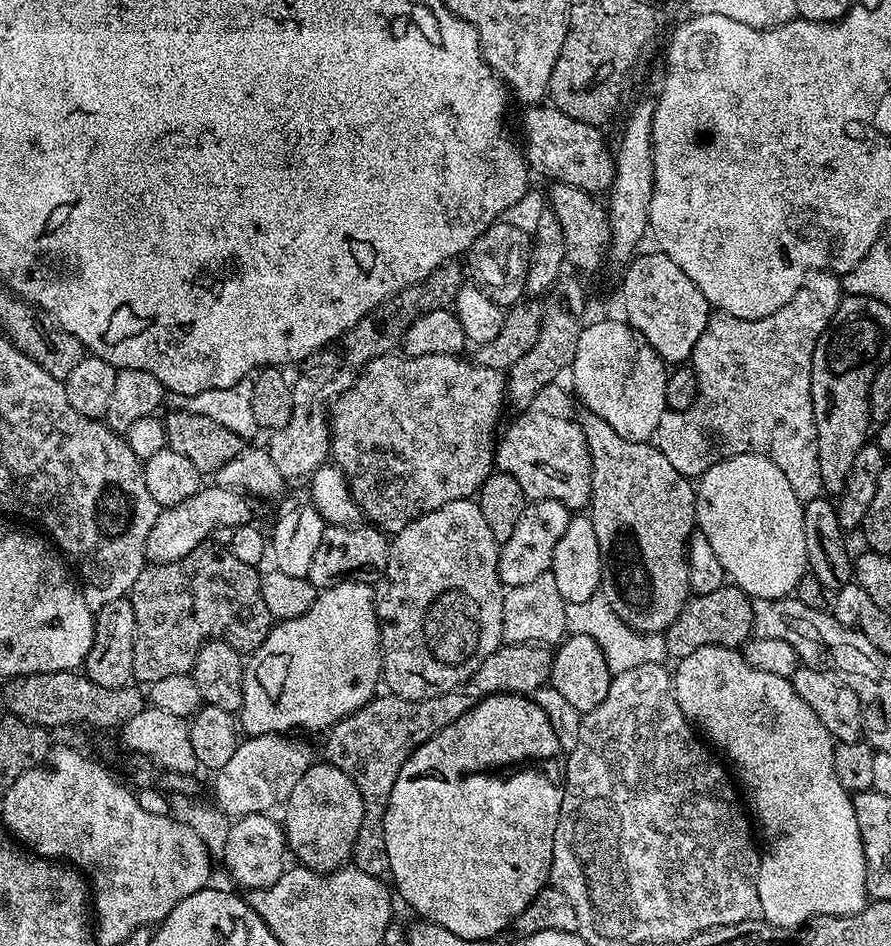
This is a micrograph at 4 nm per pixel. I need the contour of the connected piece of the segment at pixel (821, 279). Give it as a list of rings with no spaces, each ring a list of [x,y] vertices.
[[[813,272],[804,285],[774,314],[757,320],[734,318],[717,311],[709,315],[708,325],[692,351],[690,367],[698,378],[698,398],[685,412],[664,411],[654,429],[656,449],[670,461],[678,474],[699,478],[712,464],[753,452],[765,456],[786,474],[794,494],[802,502],[821,499],[824,492],[822,470],[818,470],[816,419],[812,405],[812,363],[814,346],[834,318],[842,299],[842,280],[835,272]]]

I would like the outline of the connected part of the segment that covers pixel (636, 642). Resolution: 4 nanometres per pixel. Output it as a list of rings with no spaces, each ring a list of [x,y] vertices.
[[[603,595],[591,596],[586,602],[566,604],[566,622],[569,633],[590,634],[590,638],[602,646],[602,654],[606,654],[606,666],[610,666],[614,674],[625,673],[635,666],[665,663],[669,659],[663,633],[635,632],[629,624],[622,622],[622,618],[618,618],[618,614],[614,614]]]

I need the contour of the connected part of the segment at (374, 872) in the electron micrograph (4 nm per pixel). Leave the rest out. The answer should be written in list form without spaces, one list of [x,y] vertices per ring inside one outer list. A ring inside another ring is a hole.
[[[457,690],[425,700],[407,700],[401,696],[380,694],[364,708],[351,712],[327,729],[323,759],[350,777],[358,786],[362,798],[362,826],[358,826],[358,838],[354,842],[351,859],[351,863],[362,870],[362,874],[381,878],[389,875],[390,854],[386,854],[384,819],[386,806],[390,802],[390,790],[394,790],[398,773],[402,766],[406,766],[410,754],[418,750],[418,746],[434,738],[434,734],[446,730],[450,722],[458,722],[466,710],[478,703],[477,697],[469,692]]]

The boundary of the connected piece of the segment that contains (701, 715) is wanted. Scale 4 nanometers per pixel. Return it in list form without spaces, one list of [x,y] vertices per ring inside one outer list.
[[[702,646],[698,650],[694,650],[694,654],[682,658],[675,667],[672,689],[676,692],[676,701],[682,714],[717,749],[720,747],[724,751],[725,757],[723,756],[723,759],[734,769],[735,779],[746,797],[747,807],[750,809],[758,828],[758,823],[760,823],[760,828],[764,831],[764,840],[768,845],[763,845],[760,869],[758,870],[758,902],[762,902],[763,919],[779,928],[798,928],[816,916],[849,916],[863,910],[865,904],[869,903],[870,900],[866,890],[866,854],[862,846],[862,834],[858,830],[858,818],[854,814],[852,796],[842,786],[842,782],[838,782],[838,774],[834,774],[836,744],[832,735],[826,730],[826,726],[822,726],[822,722],[818,722],[818,714],[814,714],[814,710],[810,710],[810,706],[806,706],[806,702],[802,702],[802,698],[794,690],[791,679],[778,674],[770,674],[766,670],[758,670],[744,657],[743,651],[726,646]]]

